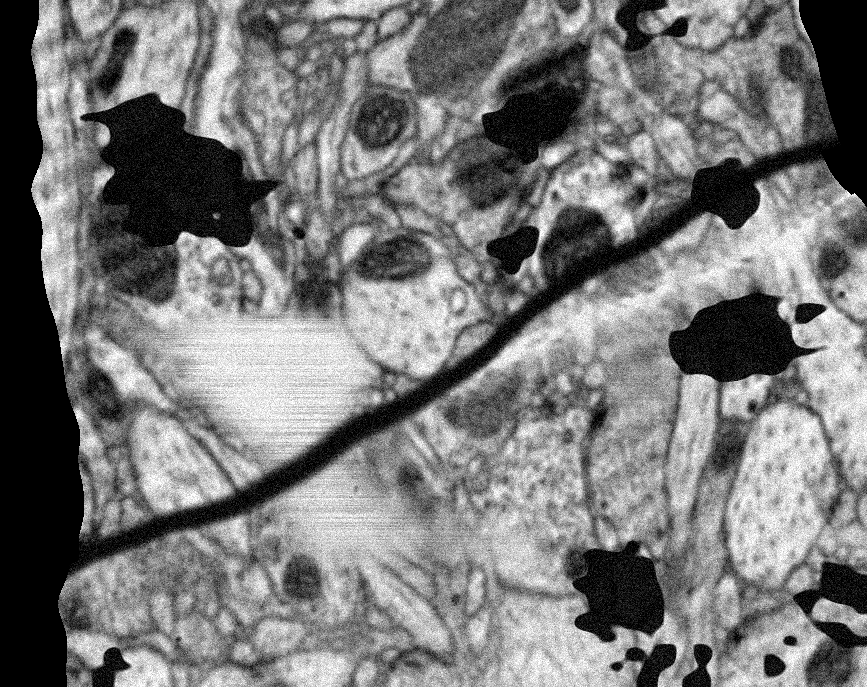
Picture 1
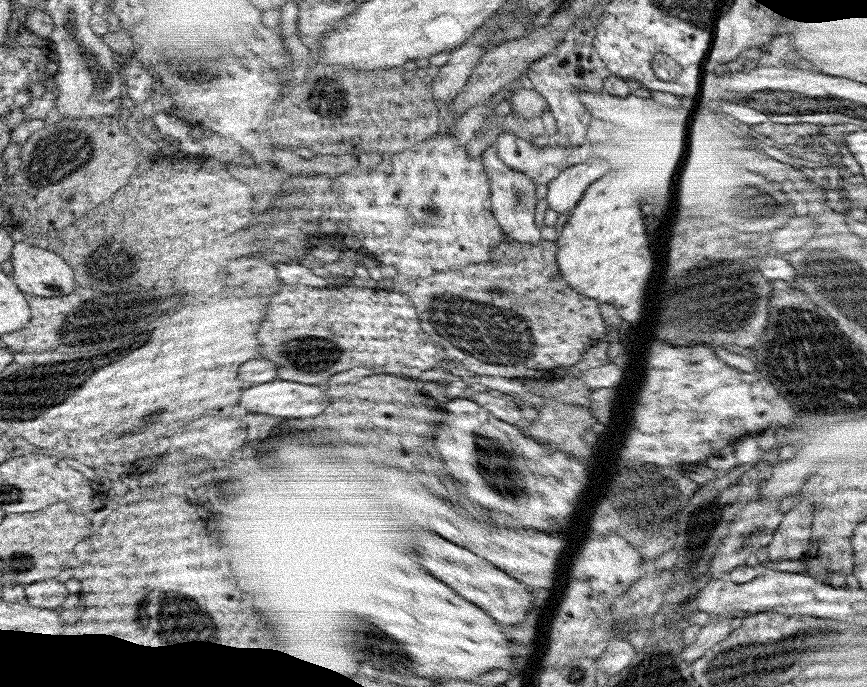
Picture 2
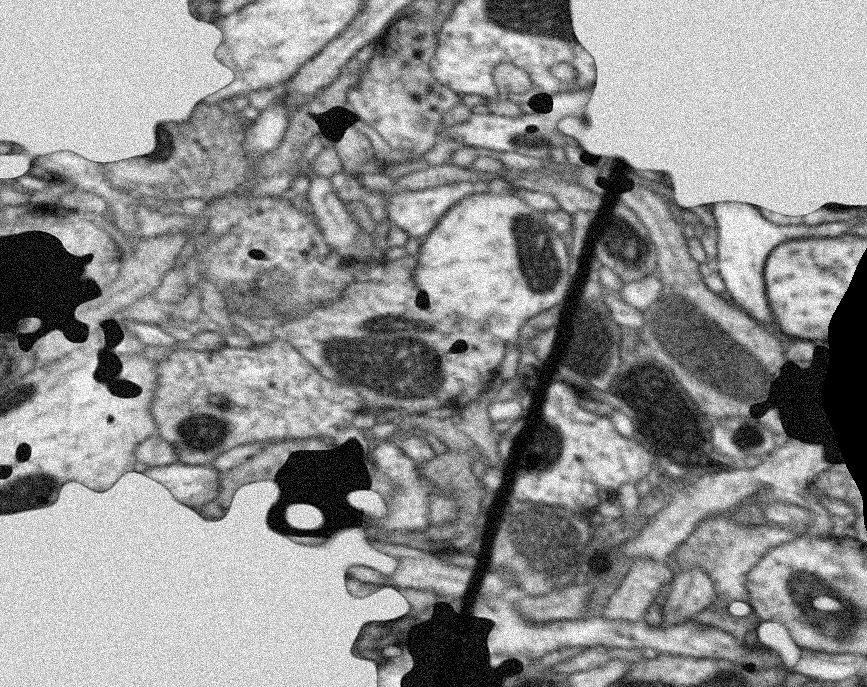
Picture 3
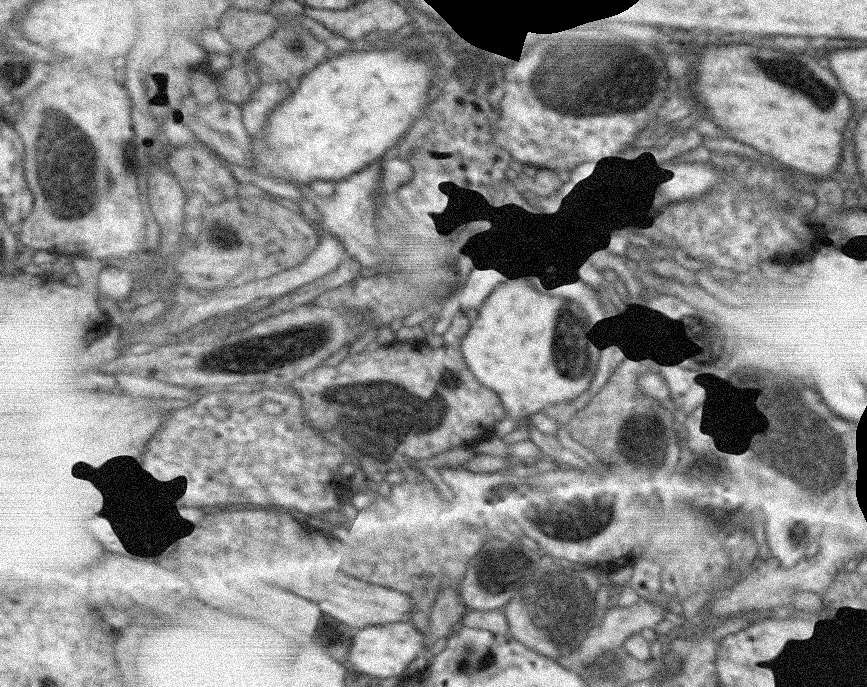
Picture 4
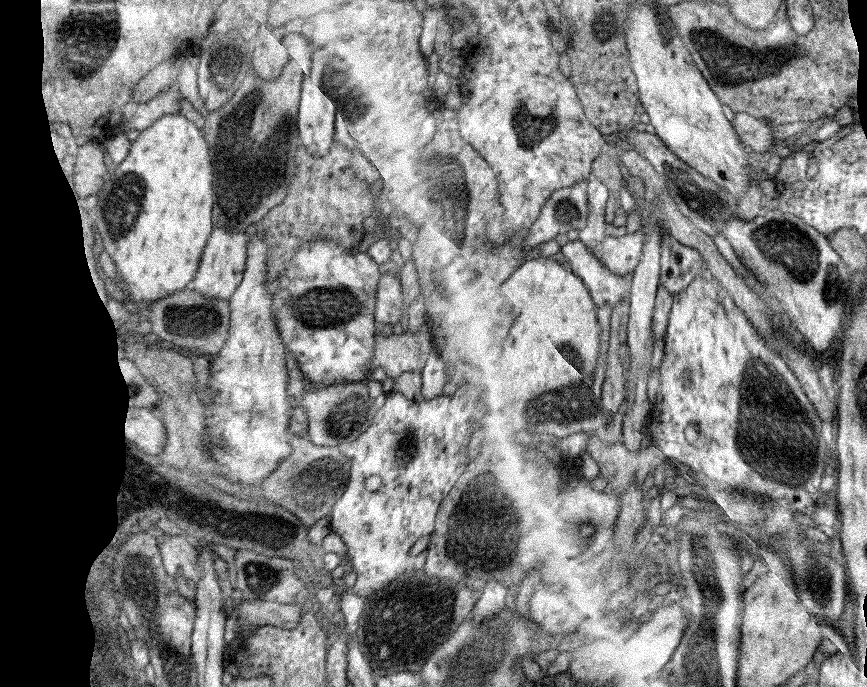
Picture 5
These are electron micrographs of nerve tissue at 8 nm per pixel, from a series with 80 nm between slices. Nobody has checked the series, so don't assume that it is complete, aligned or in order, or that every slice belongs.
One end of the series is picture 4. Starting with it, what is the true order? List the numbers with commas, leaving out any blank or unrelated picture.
4, 1, 3, 2, 5

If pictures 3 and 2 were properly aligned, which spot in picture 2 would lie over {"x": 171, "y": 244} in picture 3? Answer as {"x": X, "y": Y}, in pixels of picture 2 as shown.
{"x": 320, "y": 186}

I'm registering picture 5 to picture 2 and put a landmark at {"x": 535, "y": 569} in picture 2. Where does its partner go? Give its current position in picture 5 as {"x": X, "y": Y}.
{"x": 248, "y": 321}

